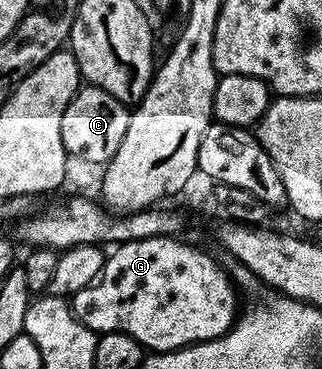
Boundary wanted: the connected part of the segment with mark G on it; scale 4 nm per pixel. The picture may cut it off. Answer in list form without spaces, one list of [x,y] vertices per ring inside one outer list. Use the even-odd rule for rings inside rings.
[[[159,236],[127,241],[114,251],[116,253],[112,257],[110,254],[104,260],[99,280],[70,298],[75,318],[85,323],[85,327],[92,329],[96,335],[127,333],[140,341],[144,350],[171,353],[175,349],[186,349],[189,345],[200,345],[202,341],[223,337],[235,324],[236,286],[228,273],[209,256],[206,248],[174,236]]]

